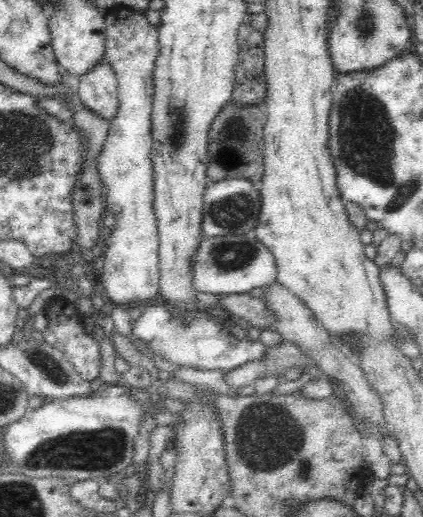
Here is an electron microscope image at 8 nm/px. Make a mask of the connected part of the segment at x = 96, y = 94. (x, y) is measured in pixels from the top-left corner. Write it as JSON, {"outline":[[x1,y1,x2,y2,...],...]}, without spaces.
{"outline":[[102,58,79,79,78,94,88,109,113,119,119,105,117,75,110,62]]}

